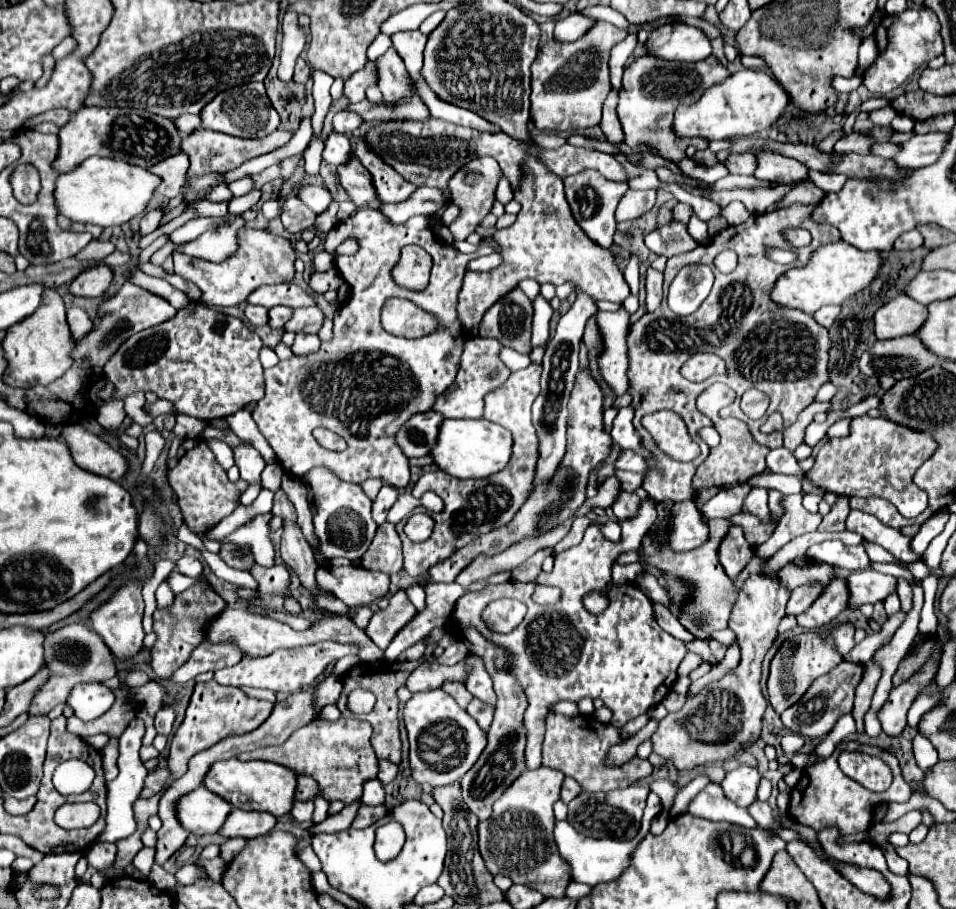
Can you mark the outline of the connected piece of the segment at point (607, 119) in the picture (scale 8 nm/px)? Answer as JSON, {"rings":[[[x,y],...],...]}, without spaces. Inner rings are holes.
{"rings":[[[611,91],[605,105],[603,105],[603,119],[601,119],[599,127],[609,141],[621,143],[625,139],[625,135],[621,133],[621,123],[619,123],[619,117],[615,113],[615,101],[617,101],[617,93]]]}

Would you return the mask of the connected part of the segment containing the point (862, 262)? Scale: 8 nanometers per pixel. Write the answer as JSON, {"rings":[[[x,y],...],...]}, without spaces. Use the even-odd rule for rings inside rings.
{"rings":[[[845,241],[823,245],[817,249],[817,253],[811,257],[811,261],[805,267],[789,269],[785,275],[779,277],[777,285],[773,287],[773,301],[785,307],[801,309],[809,315],[813,315],[823,305],[841,305],[847,299],[851,299],[855,293],[867,289],[873,279],[877,277],[877,271],[881,267],[881,253],[879,251],[861,251]]]}

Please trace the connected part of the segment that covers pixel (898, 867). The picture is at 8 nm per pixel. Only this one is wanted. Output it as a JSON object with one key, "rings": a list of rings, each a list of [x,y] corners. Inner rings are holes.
{"rings":[[[885,845],[883,847],[885,851],[885,857],[887,857],[887,863],[889,863],[889,869],[895,873],[895,875],[909,875],[909,869],[907,869],[907,861],[905,859],[899,859],[895,849],[891,845]]]}

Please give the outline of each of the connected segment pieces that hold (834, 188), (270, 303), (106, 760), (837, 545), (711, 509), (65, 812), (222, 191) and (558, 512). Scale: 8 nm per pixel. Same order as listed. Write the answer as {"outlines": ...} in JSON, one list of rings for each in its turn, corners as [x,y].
{"outlines":[[[[811,169],[809,170],[809,176],[815,185],[826,193],[839,192],[847,181],[847,177],[843,174],[825,174]]],[[[285,283],[285,285],[265,285],[257,291],[251,293],[251,297],[247,299],[247,303],[253,305],[265,305],[267,309],[275,307],[275,305],[287,305],[287,307],[311,307],[317,305],[315,297],[309,295],[307,291],[303,291],[301,287],[297,287],[295,283]]],[[[109,737],[107,745],[100,750],[103,771],[105,771],[107,781],[113,781],[117,777],[117,755],[119,755],[117,747],[119,747],[117,739],[115,737]]],[[[823,541],[817,545],[811,545],[807,551],[807,557],[813,561],[825,561],[835,567],[843,567],[849,571],[867,569],[869,557],[863,547],[847,547],[841,541]]],[[[735,485],[735,487],[722,488],[719,493],[711,497],[709,503],[705,503],[702,512],[708,519],[731,517],[735,513],[743,511],[743,501],[749,495],[751,485]]],[[[73,803],[63,805],[55,813],[55,823],[63,829],[81,829],[91,827],[99,819],[97,803]]],[[[226,184],[216,186],[209,195],[207,195],[209,201],[231,201],[233,199],[233,193],[229,191]]],[[[581,369],[575,377],[575,387],[569,399],[569,421],[567,421],[567,453],[561,459],[555,475],[539,485],[529,501],[525,501],[525,505],[519,509],[517,517],[513,517],[513,521],[501,529],[495,529],[493,533],[487,533],[485,537],[477,537],[477,541],[473,541],[473,545],[467,545],[465,549],[459,549],[457,553],[453,553],[453,557],[447,557],[445,561],[433,565],[433,569],[429,569],[429,583],[453,583],[455,577],[477,557],[477,555],[497,555],[505,549],[509,549],[511,545],[519,543],[521,539],[535,539],[541,537],[545,533],[549,533],[551,529],[555,529],[557,525],[569,521],[575,517],[577,509],[585,503],[587,499],[587,479],[591,475],[593,469],[597,469],[609,455],[611,455],[611,447],[613,447],[613,439],[611,435],[605,431],[603,425],[603,389],[599,387],[599,383],[593,379],[589,369]]]]}

